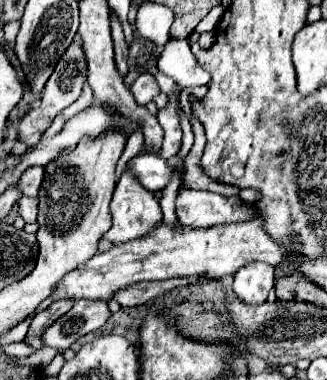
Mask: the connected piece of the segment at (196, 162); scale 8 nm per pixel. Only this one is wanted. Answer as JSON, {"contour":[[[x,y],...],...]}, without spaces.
{"contour":[[[192,117],[192,127],[194,127],[196,141],[194,141],[192,151],[186,157],[186,163],[184,163],[186,165],[186,173],[184,173],[184,179],[182,179],[182,187],[188,187],[188,189],[204,189],[204,191],[218,193],[218,195],[224,195],[224,197],[238,197],[238,193],[240,193],[238,187],[212,181],[210,177],[204,175],[202,165],[200,165],[200,157],[202,157],[202,151],[204,151],[204,145],[206,145],[206,137],[204,137],[202,125],[194,117]]]}

